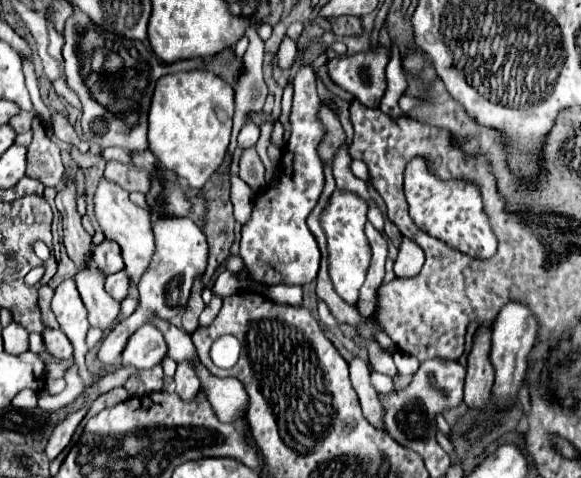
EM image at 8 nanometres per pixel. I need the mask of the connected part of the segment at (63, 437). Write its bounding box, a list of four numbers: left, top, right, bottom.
[45,406,89,460]

